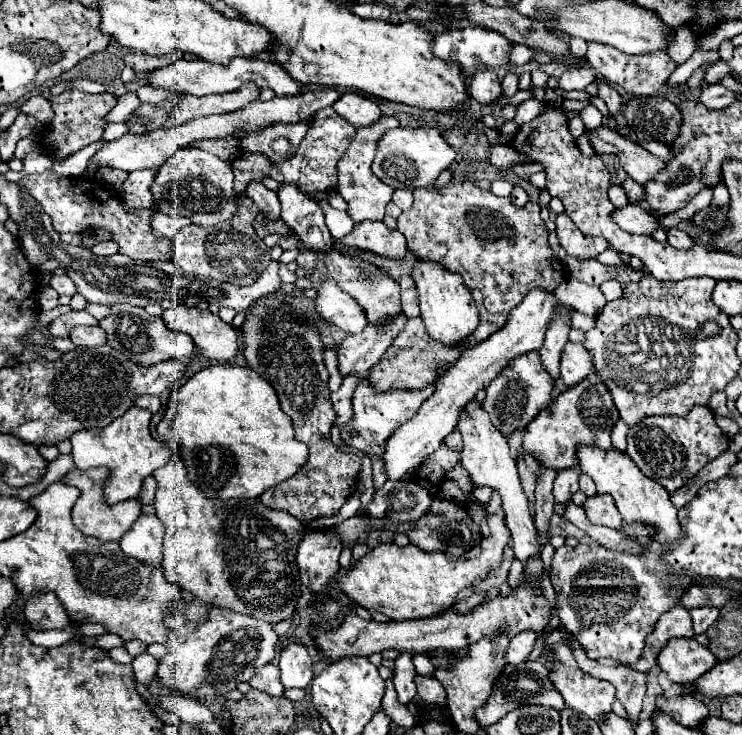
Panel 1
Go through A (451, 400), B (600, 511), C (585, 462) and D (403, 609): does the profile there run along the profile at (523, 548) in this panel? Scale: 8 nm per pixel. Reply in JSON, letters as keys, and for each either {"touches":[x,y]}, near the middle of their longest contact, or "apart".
{"A":{"touches":[461,408]},"B":"apart","C":"apart","D":{"touches":[504,514]}}

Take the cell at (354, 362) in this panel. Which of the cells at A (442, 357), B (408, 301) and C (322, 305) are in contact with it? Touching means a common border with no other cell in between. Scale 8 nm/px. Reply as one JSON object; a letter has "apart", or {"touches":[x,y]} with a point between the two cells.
{"A":{"touches":[386,348]},"B":{"touches":[405,314]},"C":{"touches":[360,332]}}

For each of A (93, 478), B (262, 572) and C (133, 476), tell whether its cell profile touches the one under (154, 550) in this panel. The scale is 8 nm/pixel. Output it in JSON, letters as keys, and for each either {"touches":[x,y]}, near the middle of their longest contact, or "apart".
{"A":{"touches":[129,527]},"B":{"touches":[163,537]},"C":"apart"}

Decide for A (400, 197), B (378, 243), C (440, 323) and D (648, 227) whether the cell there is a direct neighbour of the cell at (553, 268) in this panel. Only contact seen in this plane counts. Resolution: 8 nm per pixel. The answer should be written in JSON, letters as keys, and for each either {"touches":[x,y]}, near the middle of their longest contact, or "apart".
{"A":{"touches":[412,202]},"B":{"touches":[404,237]},"C":{"touches":[447,269]},"D":"apart"}

